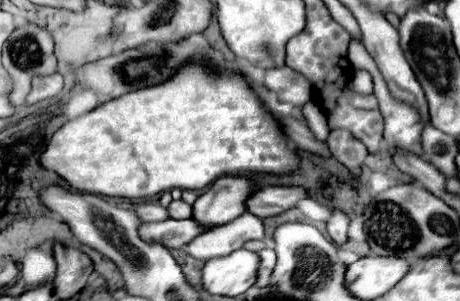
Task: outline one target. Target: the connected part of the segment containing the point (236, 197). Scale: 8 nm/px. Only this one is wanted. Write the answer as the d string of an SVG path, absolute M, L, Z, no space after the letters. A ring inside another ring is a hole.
M225 176L219 178L205 194L193 204L193 220L199 220L203 228L215 228L227 224L245 212L243 200L253 186L247 178Z

